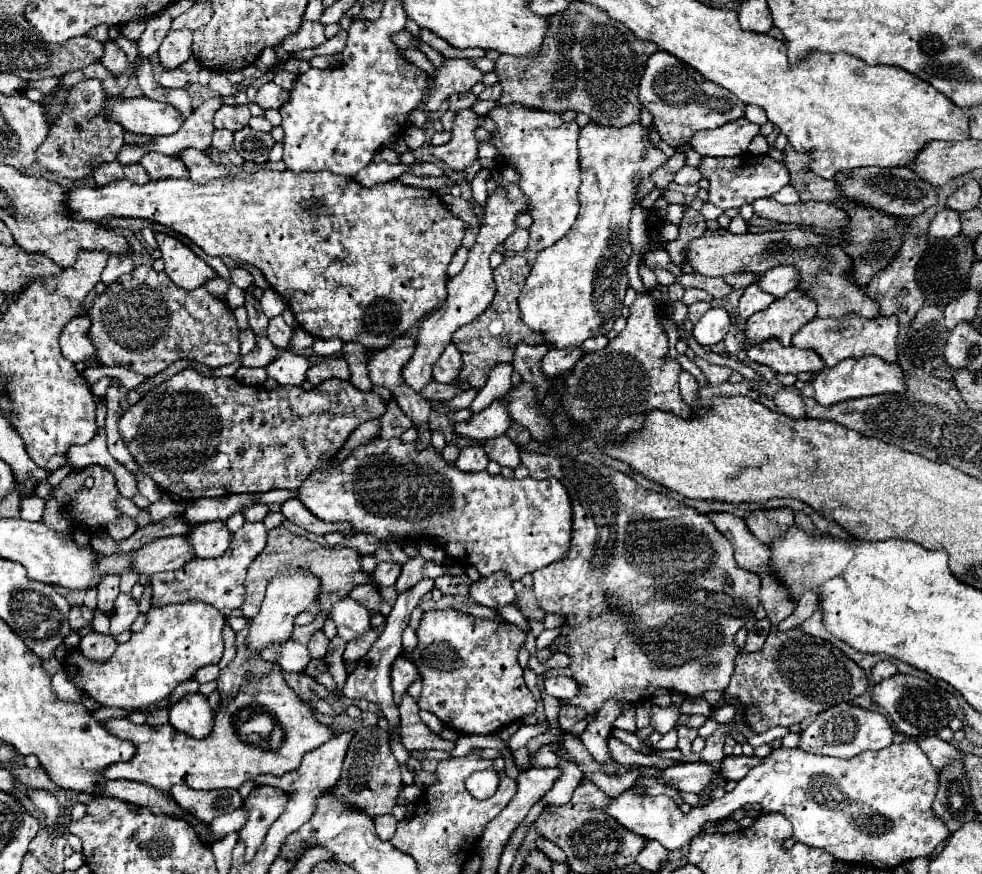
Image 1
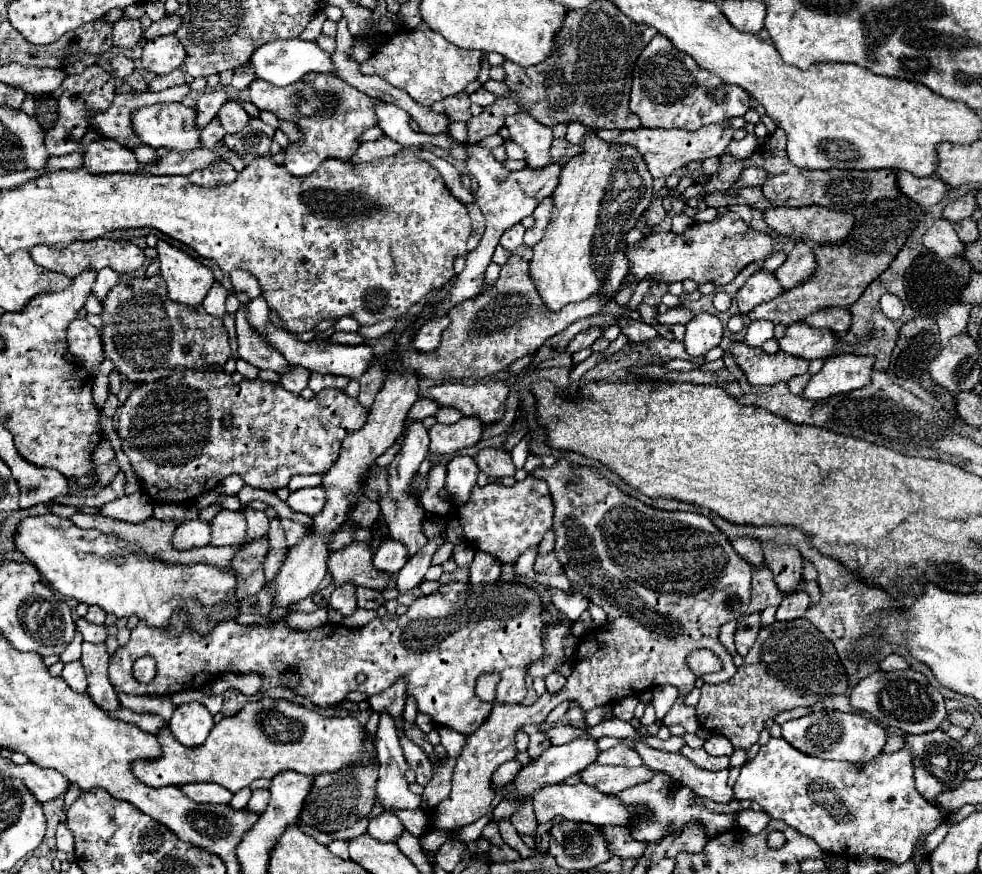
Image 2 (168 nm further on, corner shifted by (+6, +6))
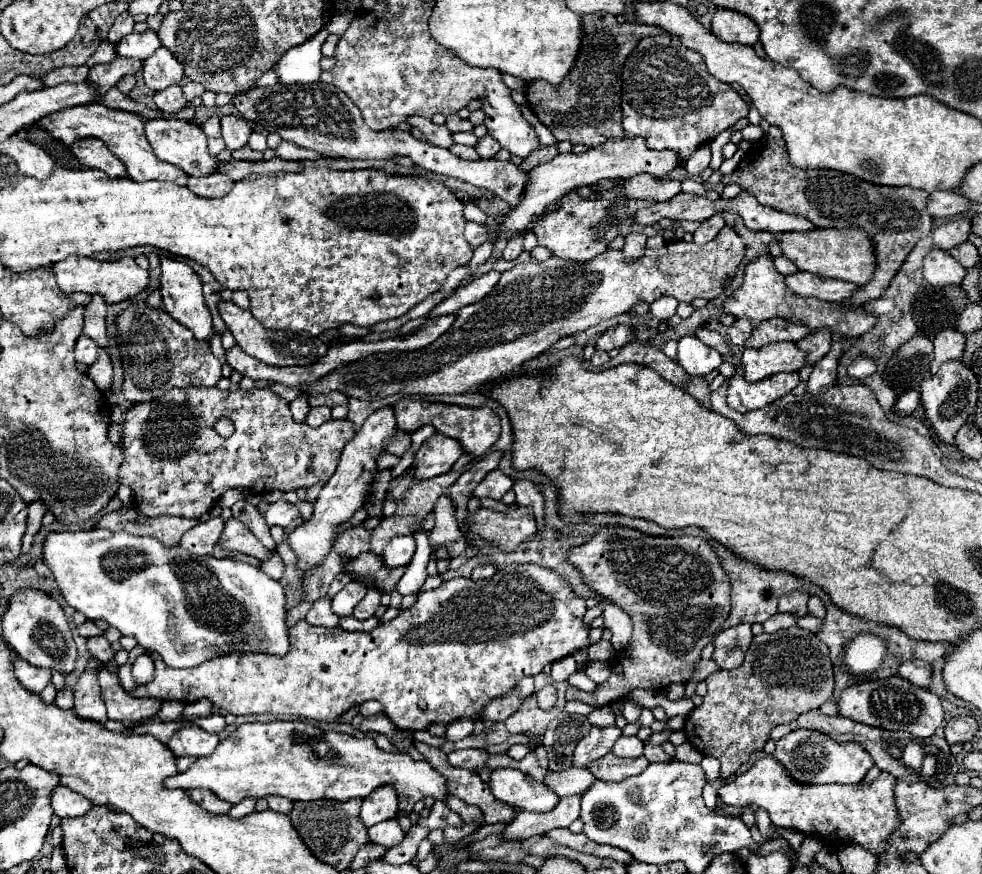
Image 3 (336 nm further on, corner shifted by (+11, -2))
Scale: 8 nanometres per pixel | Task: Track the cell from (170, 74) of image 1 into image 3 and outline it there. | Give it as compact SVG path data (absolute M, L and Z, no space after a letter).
M172 86L172 88L166 88L164 92L156 92L154 94L154 104L158 106L158 110L168 112L168 114L176 114L178 110L186 108L186 100L182 96L180 86Z

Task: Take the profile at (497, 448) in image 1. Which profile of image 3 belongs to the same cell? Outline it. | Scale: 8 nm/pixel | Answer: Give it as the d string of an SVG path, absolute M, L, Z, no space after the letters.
M500 468L488 472L484 476L484 480L474 488L474 496L482 498L494 498L494 500L502 500L502 496L512 488L512 480L508 476L504 476L504 472L500 472Z

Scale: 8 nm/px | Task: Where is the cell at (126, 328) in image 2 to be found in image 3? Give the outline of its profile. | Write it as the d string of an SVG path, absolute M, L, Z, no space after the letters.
M132 302L128 310L116 316L116 328L124 370L122 394L134 404L160 398L174 386L216 386L222 378L222 364L212 354L210 344L196 340L188 328L172 320L162 308L152 308L148 302Z

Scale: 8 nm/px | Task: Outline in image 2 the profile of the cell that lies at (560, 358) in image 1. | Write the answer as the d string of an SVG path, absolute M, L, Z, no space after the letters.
M591 326L591 328L587 328L585 332L581 332L581 334L577 334L573 340L571 340L571 344L567 346L567 352L571 352L571 354L575 354L575 352L579 352L579 350L583 350L583 348L589 348L595 340L599 340L603 336L603 328L601 326Z

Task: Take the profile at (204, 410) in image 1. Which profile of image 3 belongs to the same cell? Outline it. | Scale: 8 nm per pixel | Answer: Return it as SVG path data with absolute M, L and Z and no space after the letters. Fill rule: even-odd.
M170 388L166 396L160 400L150 400L144 404L134 404L124 416L122 430L122 450L124 462L120 466L120 482L126 482L134 492L136 508L144 516L184 516L198 518L208 512L218 498L230 488L246 488L252 492L272 492L272 490L298 490L310 488L318 482L328 482L332 472L336 472L336 464L340 460L340 452L344 444L354 436L354 424L344 420L326 420L322 426L312 428L308 424L300 424L292 420L288 410L288 402L278 398L270 390L220 390L212 388ZM220 416L228 416L236 430L230 438L220 438L214 432L214 422Z

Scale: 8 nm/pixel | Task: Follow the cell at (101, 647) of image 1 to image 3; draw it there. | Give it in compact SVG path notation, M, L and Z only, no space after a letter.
M90 658L84 672L80 674L76 686L74 686L74 710L80 718L96 720L104 724L108 720L104 700L100 696L100 684L98 684L98 672L100 672L100 660Z

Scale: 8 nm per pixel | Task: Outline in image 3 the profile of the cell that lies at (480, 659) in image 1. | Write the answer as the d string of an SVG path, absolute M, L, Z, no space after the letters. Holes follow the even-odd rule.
M510 564L508 568L498 570L490 580L474 582L470 578L452 578L430 592L420 592L412 608L402 610L390 622L380 622L372 632L346 632L340 626L324 628L298 620L288 628L290 650L284 656L228 652L188 670L170 668L156 652L146 652L156 664L156 676L148 686L136 686L130 680L130 664L144 654L144 648L136 646L128 654L128 662L120 666L118 678L130 696L152 696L162 702L196 702L200 698L210 698L214 706L236 716L274 712L334 722L350 706L358 706L366 700L378 700L398 728L428 730L432 724L450 726L458 720L482 722L484 708L492 700L510 692L522 678L536 676L546 664L588 646L590 626L582 624L584 612L584 600L574 596L566 580L556 572L536 564ZM418 700L426 706L420 708Z

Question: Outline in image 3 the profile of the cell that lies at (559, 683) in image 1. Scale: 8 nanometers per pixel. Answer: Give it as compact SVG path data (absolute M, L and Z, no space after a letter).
M546 686L546 688L538 690L536 696L538 696L538 706L544 708L544 710L548 710L548 708L552 708L554 702L556 702L556 688L554 688L554 686Z

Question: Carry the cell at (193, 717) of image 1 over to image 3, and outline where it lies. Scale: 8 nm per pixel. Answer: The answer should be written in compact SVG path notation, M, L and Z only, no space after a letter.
M182 724L180 730L174 732L174 736L168 742L168 748L174 752L174 756L208 756L214 752L214 748L218 746L218 734L210 734L206 730L202 730L196 724Z

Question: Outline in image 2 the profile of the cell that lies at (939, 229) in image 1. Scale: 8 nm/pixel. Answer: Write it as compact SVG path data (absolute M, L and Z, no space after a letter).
M939 218L929 228L929 232L923 236L923 244L929 252L937 254L943 260L963 256L963 250L965 250L965 244L961 244L953 226L947 224L947 220L943 220L943 218Z

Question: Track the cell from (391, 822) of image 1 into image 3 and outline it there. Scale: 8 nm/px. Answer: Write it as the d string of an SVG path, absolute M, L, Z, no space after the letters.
M392 818L392 820L384 820L384 822L374 824L372 828L368 828L368 838L374 844L380 844L384 848L392 848L392 846L402 842L404 832L398 826L398 822Z

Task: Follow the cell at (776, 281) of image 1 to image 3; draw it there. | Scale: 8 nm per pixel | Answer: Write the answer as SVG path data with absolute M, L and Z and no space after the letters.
M804 270L788 274L786 284L798 296L812 296L826 302L842 302L856 290L856 284L852 282L822 278L818 274L810 274Z

